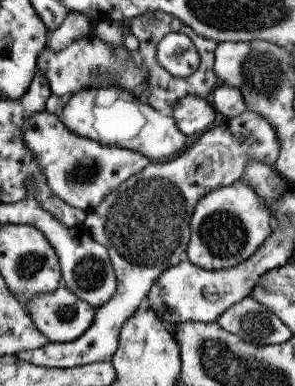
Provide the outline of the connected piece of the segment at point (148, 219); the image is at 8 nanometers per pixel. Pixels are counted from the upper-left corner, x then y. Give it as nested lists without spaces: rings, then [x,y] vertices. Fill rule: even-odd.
[[[245,111],[236,115],[235,117],[230,118],[220,118],[215,125],[203,132],[203,134],[195,140],[184,152],[181,152],[176,158],[169,162],[147,164],[139,173],[132,175],[129,179],[126,179],[121,185],[118,185],[109,195],[106,195],[97,205],[97,207],[92,208],[89,211],[86,211],[85,219],[82,223],[89,235],[97,242],[105,247],[106,252],[108,253],[108,258],[110,259],[115,277],[116,277],[116,290],[114,294],[105,302],[102,303],[99,307],[95,307],[93,319],[91,325],[87,330],[84,331],[77,339],[65,343],[57,342],[47,342],[43,347],[38,347],[37,349],[31,349],[27,351],[20,351],[16,354],[16,359],[19,359],[19,362],[26,361],[27,363],[37,364],[39,367],[56,367],[56,368],[72,368],[75,366],[87,365],[95,362],[103,362],[103,357],[107,355],[112,355],[112,353],[117,349],[118,344],[118,329],[121,329],[122,323],[125,323],[125,320],[130,317],[130,315],[142,304],[144,304],[144,297],[148,295],[151,284],[153,280],[163,271],[165,271],[169,266],[175,265],[179,262],[179,255],[184,253],[185,246],[189,241],[189,218],[193,214],[193,209],[197,200],[208,191],[215,190],[219,187],[225,187],[231,185],[235,180],[239,180],[241,174],[244,170],[245,162],[251,158],[256,159],[260,162],[265,162],[270,166],[273,165],[276,157],[278,156],[278,141],[276,140],[276,135],[274,129],[271,127],[271,124],[254,111]]]

